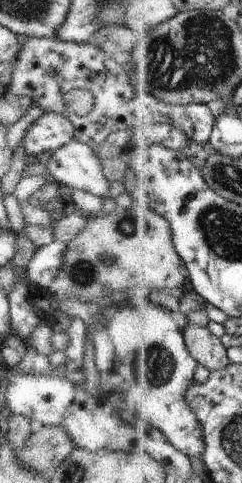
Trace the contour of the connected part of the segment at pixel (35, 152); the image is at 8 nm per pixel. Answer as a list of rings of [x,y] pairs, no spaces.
[[[48,112],[28,128],[22,145],[26,155],[39,158],[41,153],[53,153],[71,139],[74,139],[71,121],[63,115]]]

